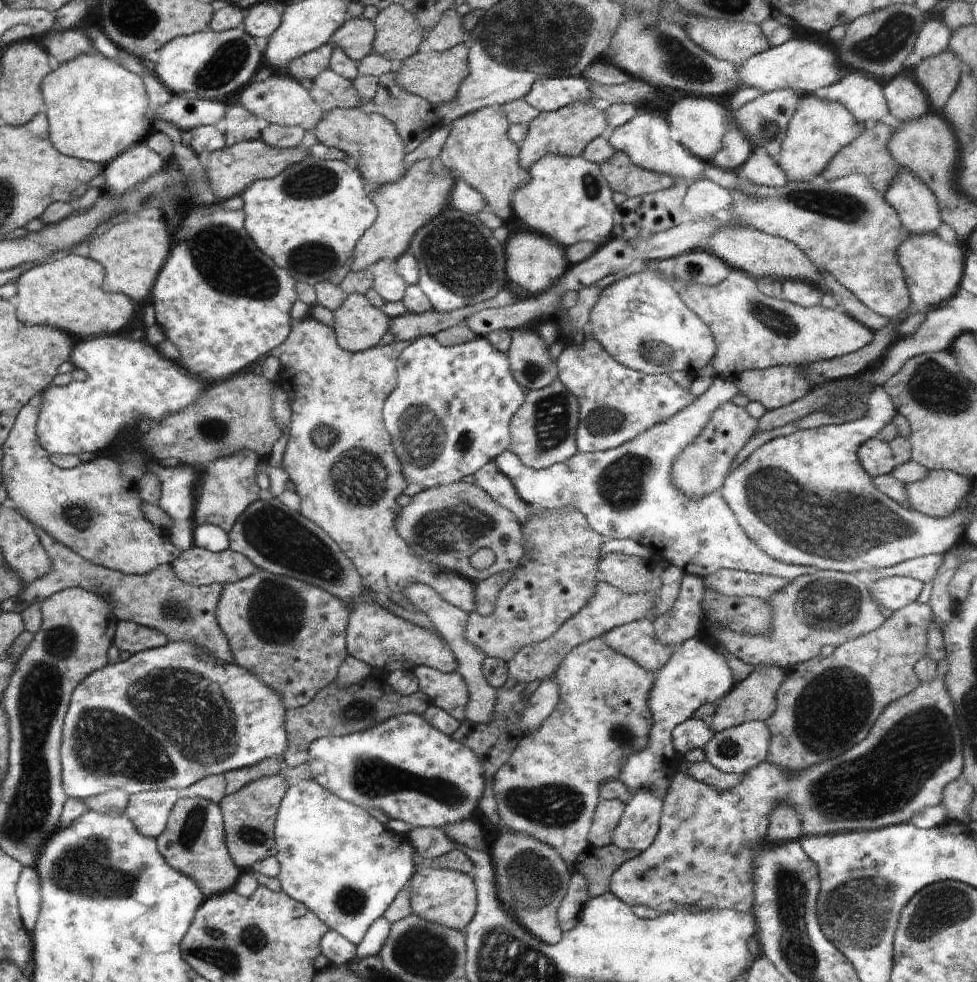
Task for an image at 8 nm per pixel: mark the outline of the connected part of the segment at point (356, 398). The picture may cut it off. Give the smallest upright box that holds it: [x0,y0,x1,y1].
[271,315,477,613]

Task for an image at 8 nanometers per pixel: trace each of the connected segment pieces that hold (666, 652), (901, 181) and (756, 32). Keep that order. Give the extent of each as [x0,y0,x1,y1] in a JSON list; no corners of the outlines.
[[600,618,676,674],[883,168,942,235],[684,15,771,65]]

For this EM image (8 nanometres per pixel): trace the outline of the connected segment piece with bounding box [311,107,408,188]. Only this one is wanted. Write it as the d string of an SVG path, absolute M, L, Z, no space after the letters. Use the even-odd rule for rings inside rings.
M336 107L328 111L311 132L324 146L345 152L356 167L362 168L362 176L366 176L367 183L372 184L373 188L393 183L408 171L404 163L406 144L402 136L398 134L397 127L388 118L378 113L369 113L363 108Z

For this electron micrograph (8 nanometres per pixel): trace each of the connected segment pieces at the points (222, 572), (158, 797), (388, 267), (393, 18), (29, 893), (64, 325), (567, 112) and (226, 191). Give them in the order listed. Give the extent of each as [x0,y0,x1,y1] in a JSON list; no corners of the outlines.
[[172,546,258,586],[124,789,180,839],[372,260,408,303],[373,3,424,63],[17,867,41,932],[13,253,134,340],[519,102,607,169],[206,139,310,201]]

